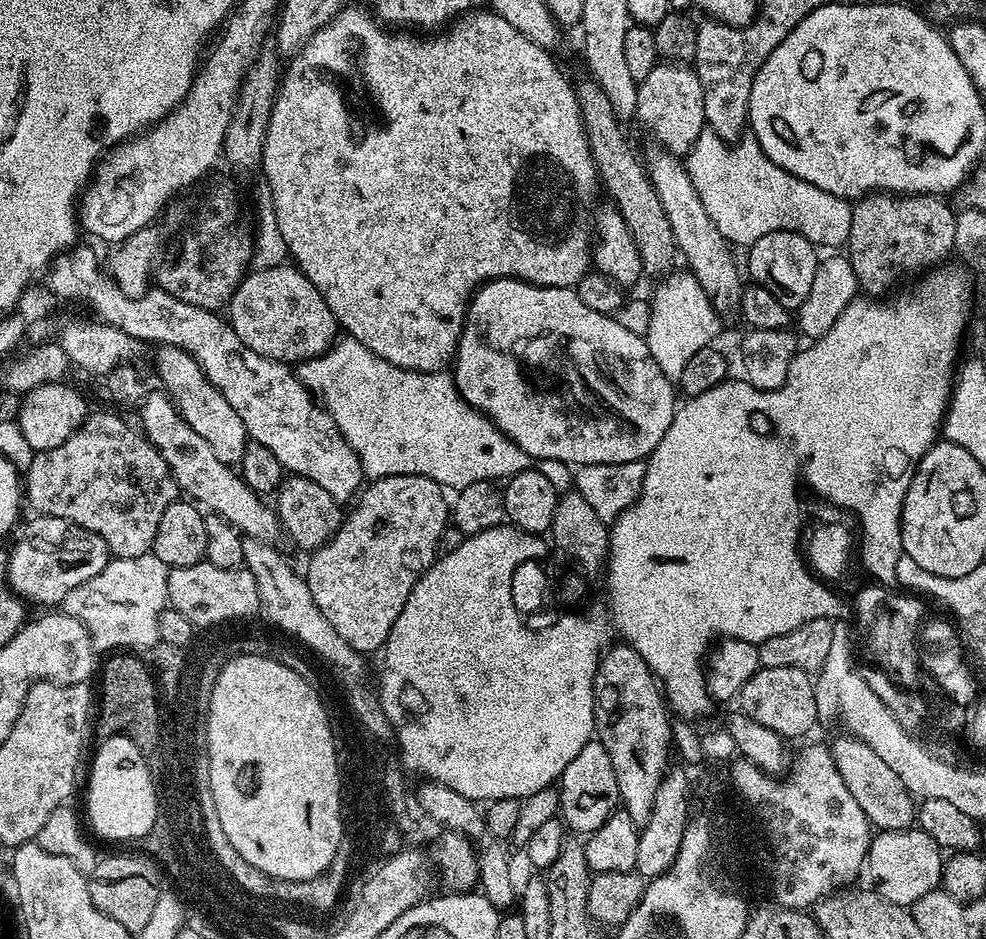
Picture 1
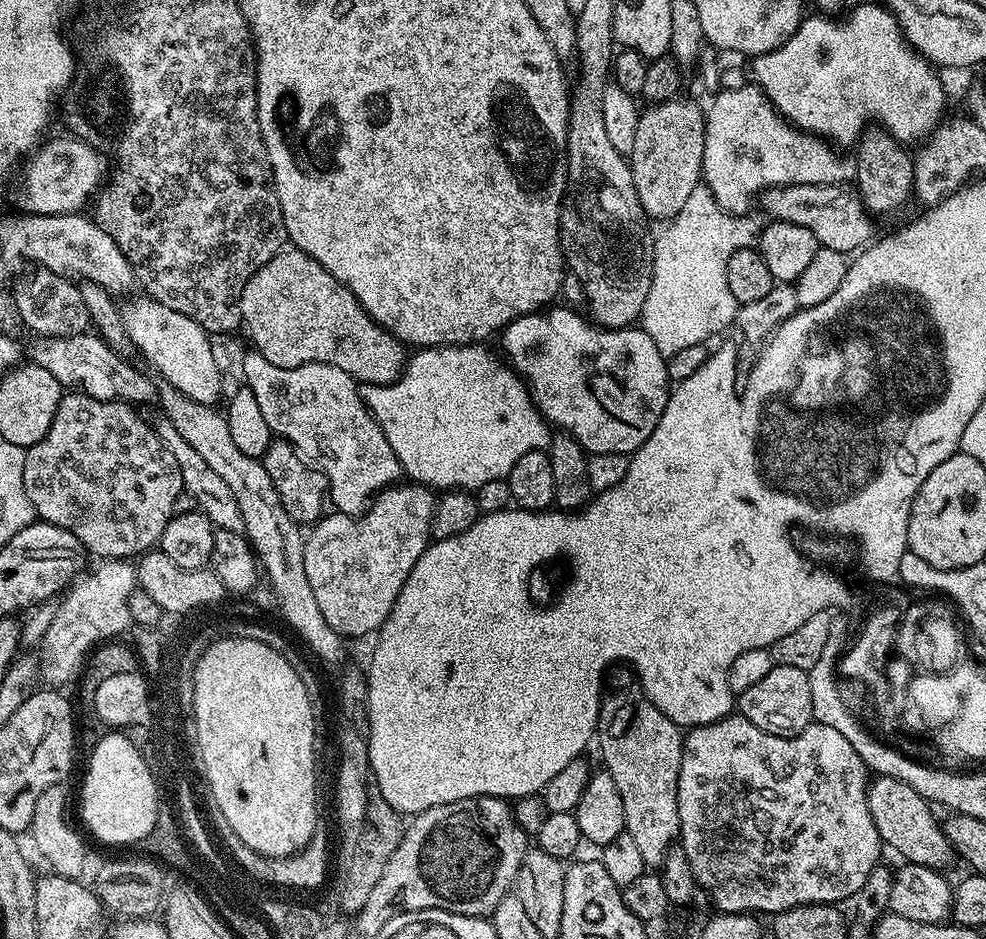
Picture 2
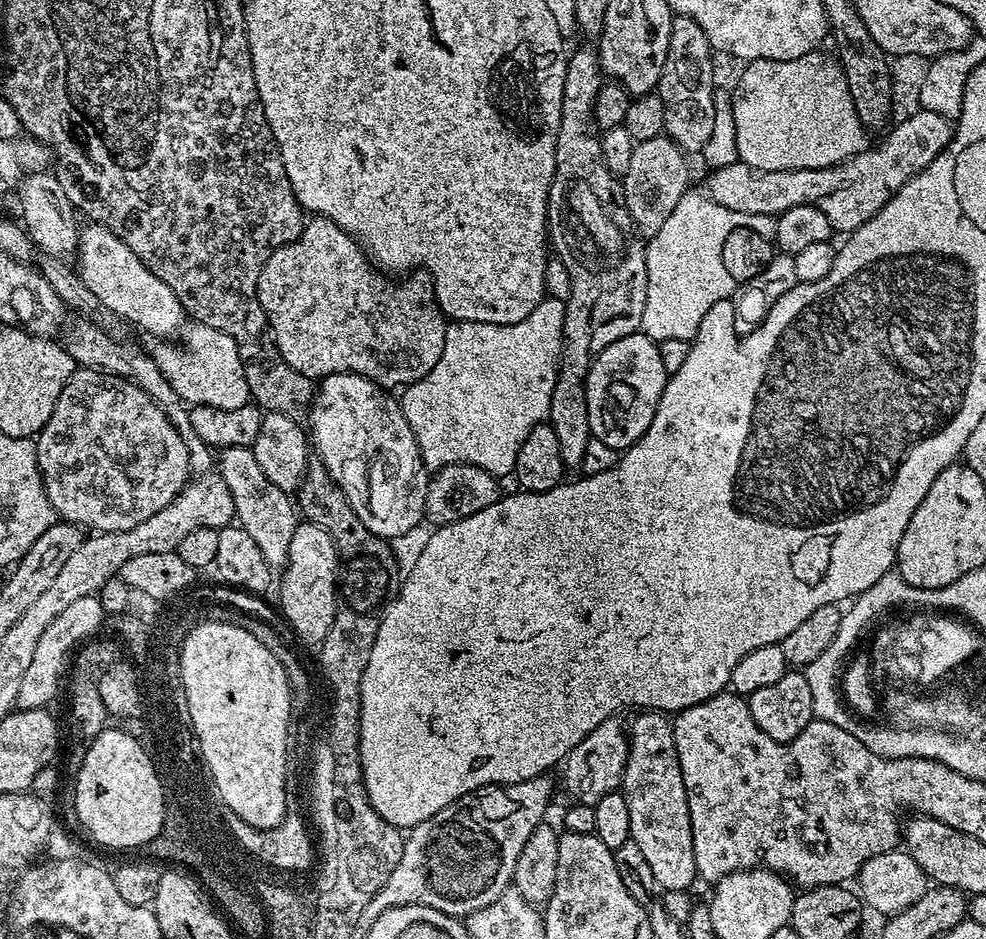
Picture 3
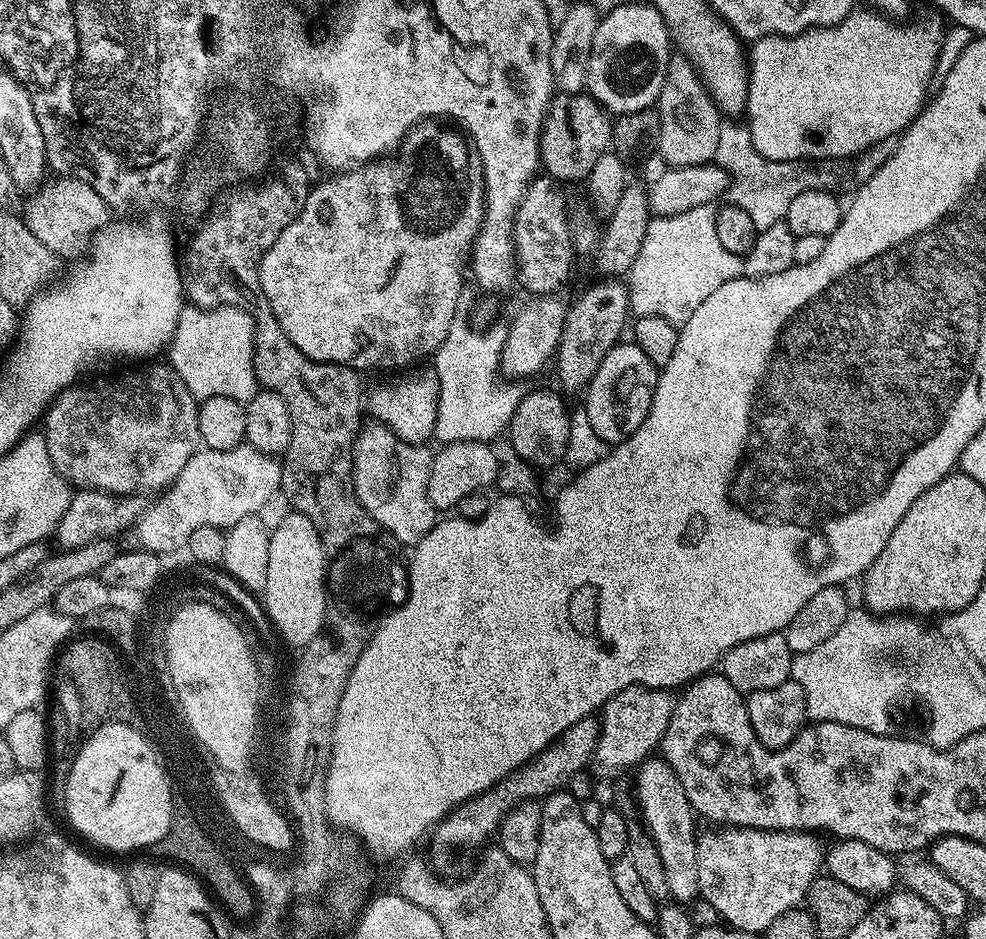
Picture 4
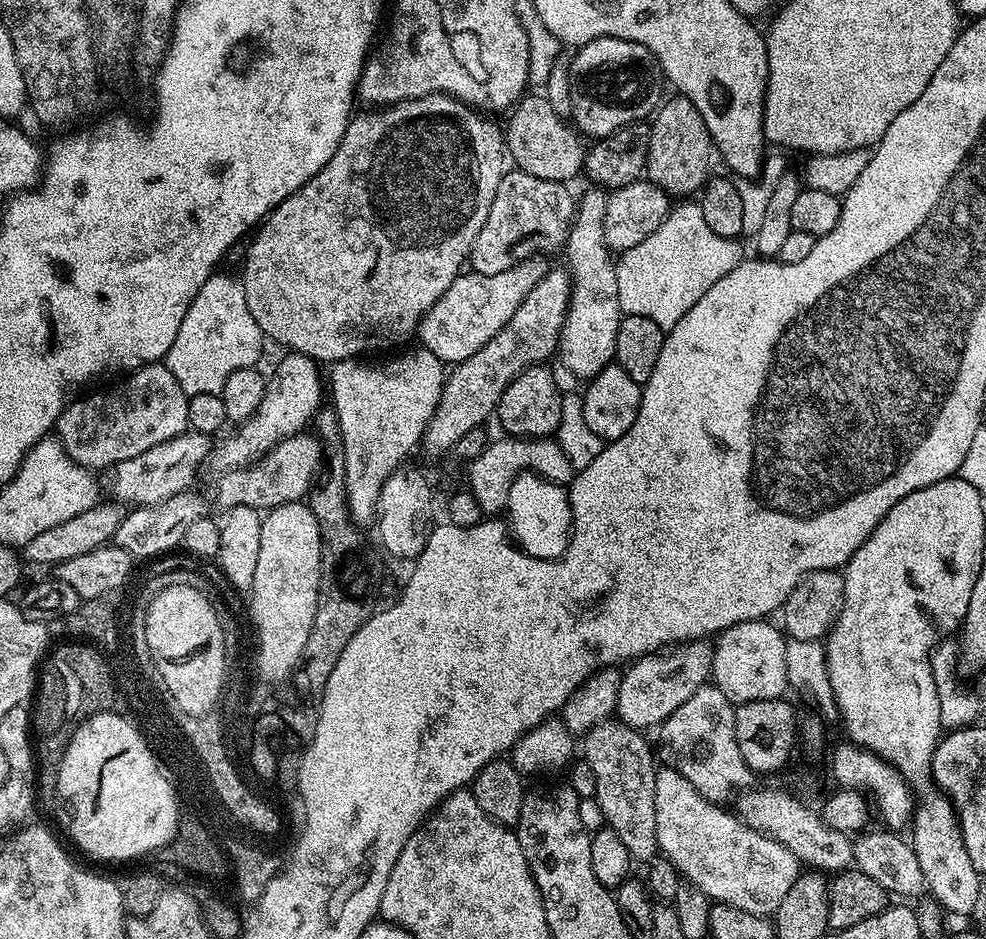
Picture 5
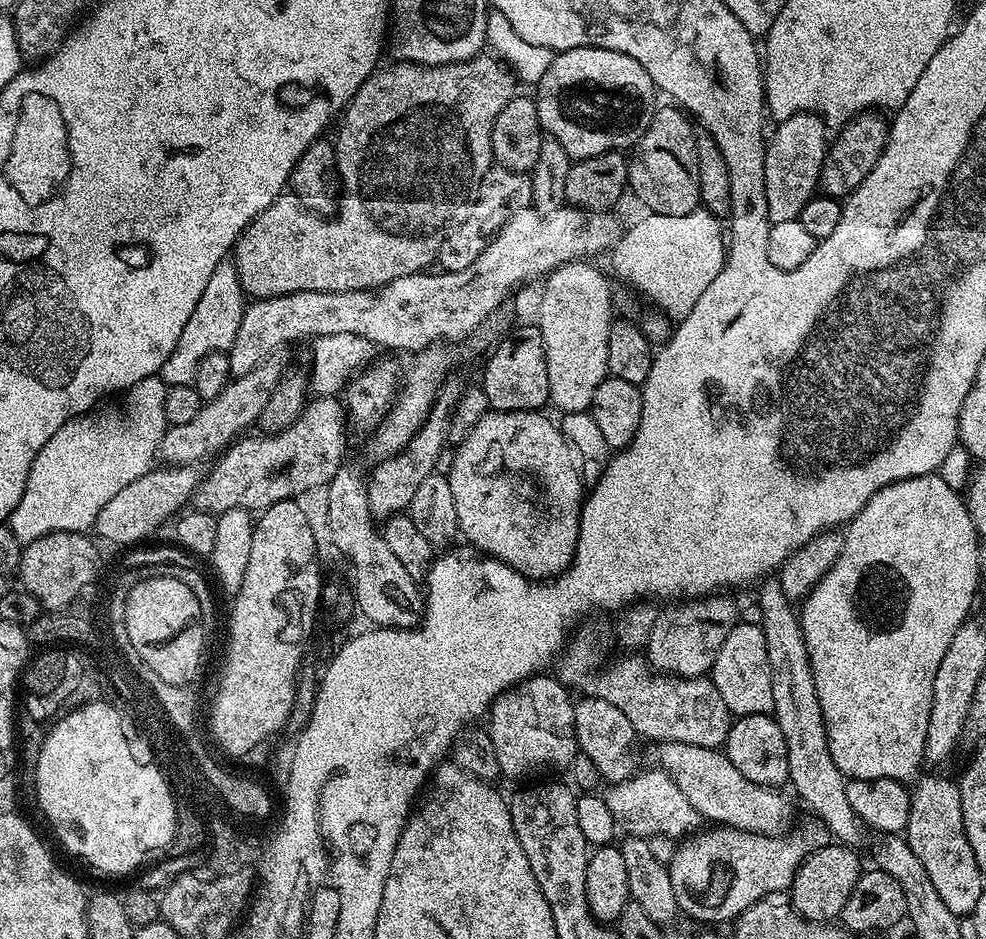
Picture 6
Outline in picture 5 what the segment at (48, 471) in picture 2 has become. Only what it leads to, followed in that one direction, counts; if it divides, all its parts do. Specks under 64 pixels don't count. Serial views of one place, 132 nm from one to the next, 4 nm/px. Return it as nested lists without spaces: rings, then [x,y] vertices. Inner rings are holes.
[[[164,362],[147,364],[144,368],[137,368],[123,377],[121,384],[108,388],[105,392],[92,392],[85,400],[76,398],[64,409],[64,413],[56,420],[54,429],[60,444],[66,454],[76,464],[83,468],[110,470],[114,465],[126,462],[128,458],[138,458],[138,454],[146,454],[146,450],[166,442],[170,438],[178,438],[189,431],[188,426],[188,398],[183,392],[174,374]]]

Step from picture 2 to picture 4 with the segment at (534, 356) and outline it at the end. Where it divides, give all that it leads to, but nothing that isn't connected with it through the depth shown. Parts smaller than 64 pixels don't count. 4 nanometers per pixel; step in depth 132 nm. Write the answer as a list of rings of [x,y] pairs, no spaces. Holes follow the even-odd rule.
[[[621,342],[612,347],[610,354],[602,358],[602,366],[598,366],[592,383],[586,389],[585,400],[582,400],[582,406],[588,411],[590,426],[594,426],[598,438],[615,446],[630,438],[630,434],[642,426],[652,405],[657,375],[658,366],[650,362],[650,358],[646,358],[634,342]]]

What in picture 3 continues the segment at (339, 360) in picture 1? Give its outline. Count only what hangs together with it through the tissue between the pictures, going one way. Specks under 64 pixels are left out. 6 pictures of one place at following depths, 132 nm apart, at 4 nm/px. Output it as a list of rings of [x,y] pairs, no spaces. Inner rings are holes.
[[[548,296],[538,307],[530,310],[530,314],[526,314],[526,318],[522,318],[522,322],[487,324],[486,322],[457,320],[448,324],[446,342],[442,346],[442,358],[438,358],[438,362],[434,362],[434,370],[430,370],[430,374],[426,374],[418,382],[407,385],[399,397],[400,409],[402,414],[406,414],[406,422],[410,424],[410,430],[418,444],[425,468],[435,470],[451,464],[473,464],[497,478],[511,477],[515,473],[518,450],[522,450],[522,442],[526,442],[526,437],[530,435],[530,430],[534,430],[534,426],[545,423],[548,418],[550,398],[554,394],[556,372],[560,369],[560,345],[564,342],[564,319],[566,318],[564,306],[565,301]]]

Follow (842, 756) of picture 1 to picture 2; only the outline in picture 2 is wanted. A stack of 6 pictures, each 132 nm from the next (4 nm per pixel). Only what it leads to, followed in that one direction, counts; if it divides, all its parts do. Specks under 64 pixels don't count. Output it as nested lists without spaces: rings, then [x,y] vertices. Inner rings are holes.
[[[882,776],[871,781],[868,790],[868,805],[872,811],[872,821],[878,830],[881,841],[888,844],[909,864],[944,870],[954,853],[946,838],[941,821],[936,821],[933,805],[918,794],[906,782],[898,778]]]

